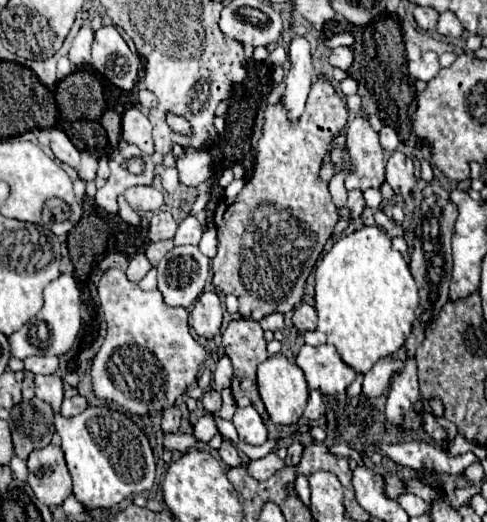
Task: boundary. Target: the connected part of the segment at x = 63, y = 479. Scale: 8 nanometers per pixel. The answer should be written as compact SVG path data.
M46 445L28 455L28 483L44 505L62 505L72 493L72 479L60 447Z

